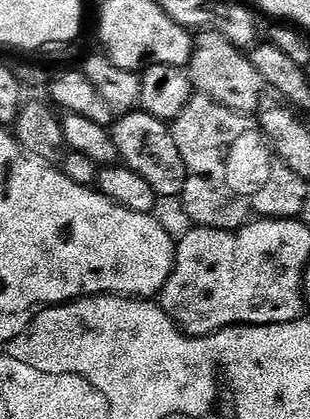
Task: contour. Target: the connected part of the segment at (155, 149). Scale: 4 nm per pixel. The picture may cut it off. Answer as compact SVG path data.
M140 108L116 117L110 131L113 144L117 144L119 162L137 172L137 176L142 176L148 182L149 188L153 188L155 195L160 199L178 199L182 195L188 173L185 160L181 160L181 152L177 152L177 144L168 123L149 116Z

